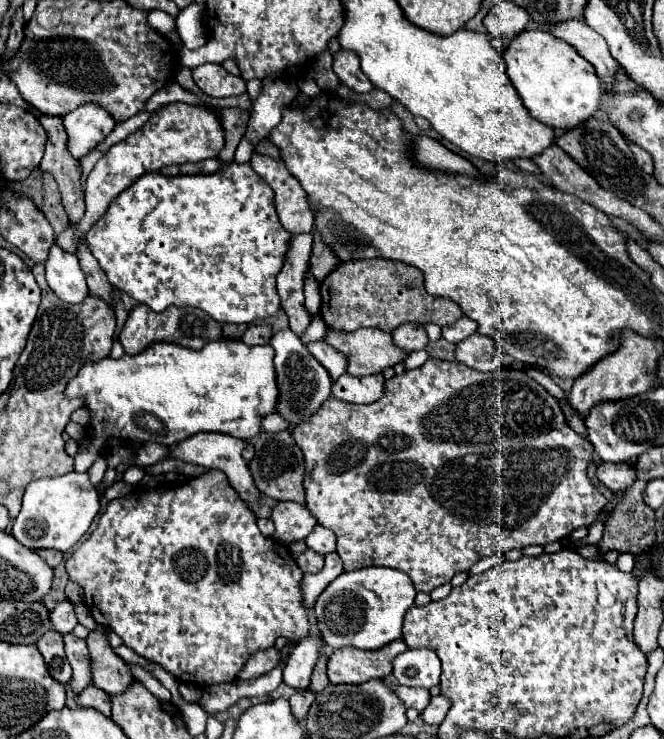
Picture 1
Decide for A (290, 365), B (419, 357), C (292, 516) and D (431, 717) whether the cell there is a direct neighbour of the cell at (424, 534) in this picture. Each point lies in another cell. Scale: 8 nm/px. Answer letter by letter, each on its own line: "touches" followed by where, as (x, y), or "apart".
A: touches (313, 414)
B: touches (420, 365)
C: touches (311, 514)
D: apart

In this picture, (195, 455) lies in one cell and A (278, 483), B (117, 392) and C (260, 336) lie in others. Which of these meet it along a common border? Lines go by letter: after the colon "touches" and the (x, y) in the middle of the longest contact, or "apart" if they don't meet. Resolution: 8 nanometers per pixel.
A: touches (252, 478)
B: touches (211, 432)
C: apart

